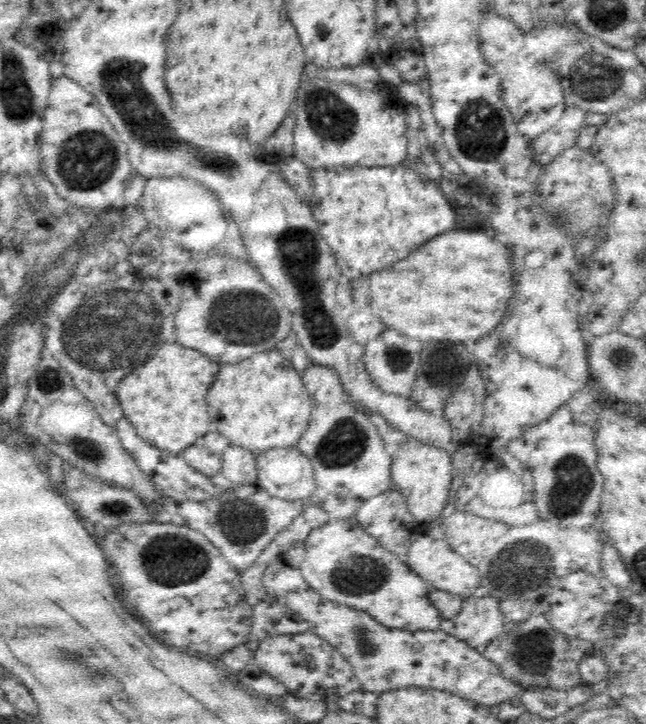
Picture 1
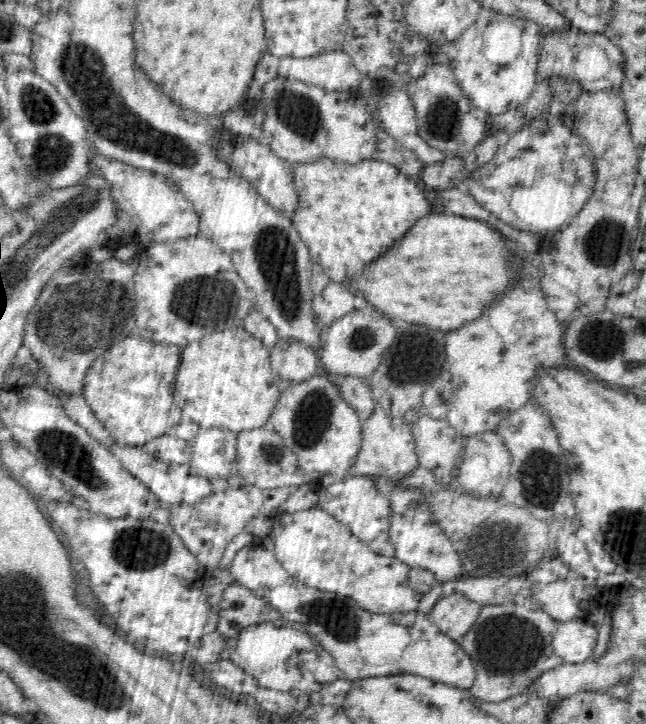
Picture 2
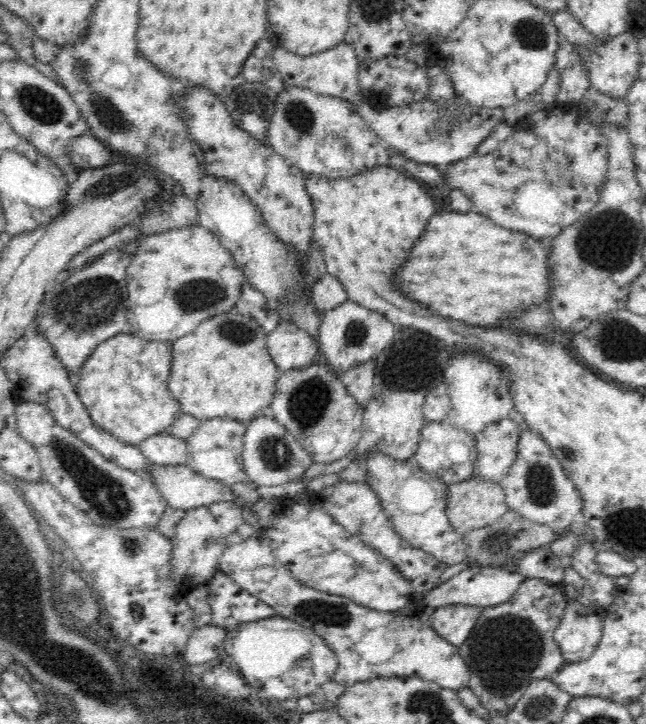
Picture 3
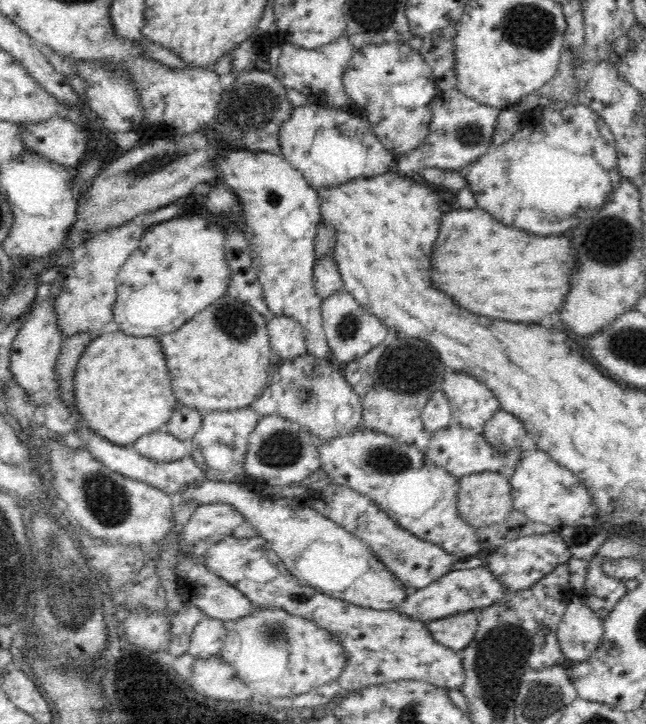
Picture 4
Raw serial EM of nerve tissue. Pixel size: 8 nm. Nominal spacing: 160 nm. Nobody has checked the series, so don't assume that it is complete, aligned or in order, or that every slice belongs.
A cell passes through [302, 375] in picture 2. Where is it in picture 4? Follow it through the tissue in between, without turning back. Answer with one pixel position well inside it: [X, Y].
[287, 338]

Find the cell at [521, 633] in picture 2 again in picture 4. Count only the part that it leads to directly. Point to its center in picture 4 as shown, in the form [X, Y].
[519, 635]

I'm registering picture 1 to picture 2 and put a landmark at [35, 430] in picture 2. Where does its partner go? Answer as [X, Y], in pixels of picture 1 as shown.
[63, 433]

